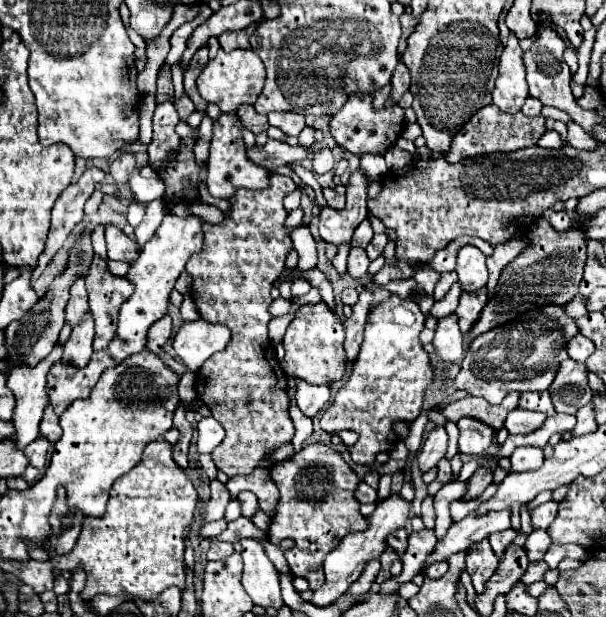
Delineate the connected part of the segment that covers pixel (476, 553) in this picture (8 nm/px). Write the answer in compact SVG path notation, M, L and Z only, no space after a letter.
M484 538L482 542L474 542L474 546L466 550L466 570L472 576L472 584L476 592L484 590L484 584L494 574L496 566L498 566L498 558L488 538Z

